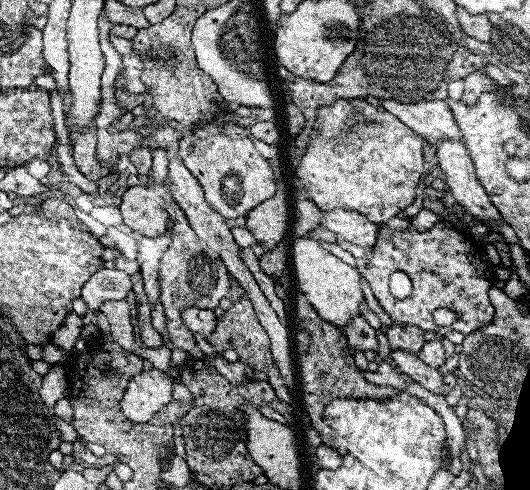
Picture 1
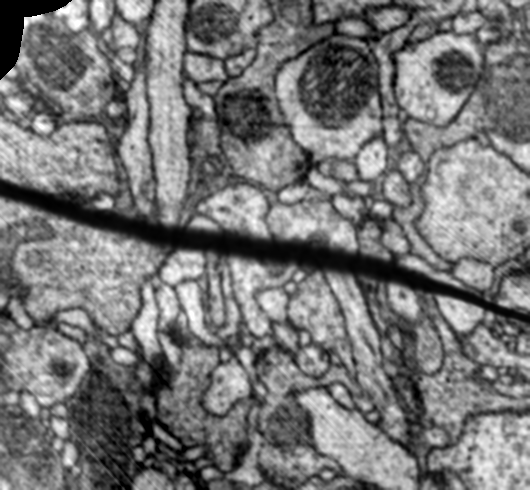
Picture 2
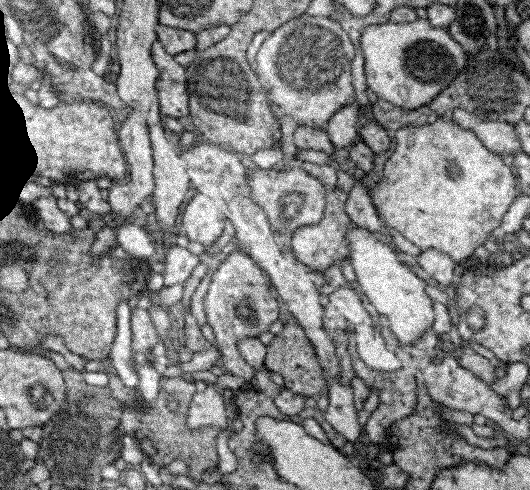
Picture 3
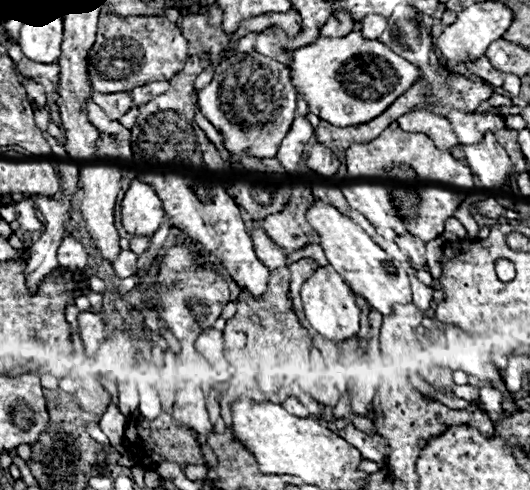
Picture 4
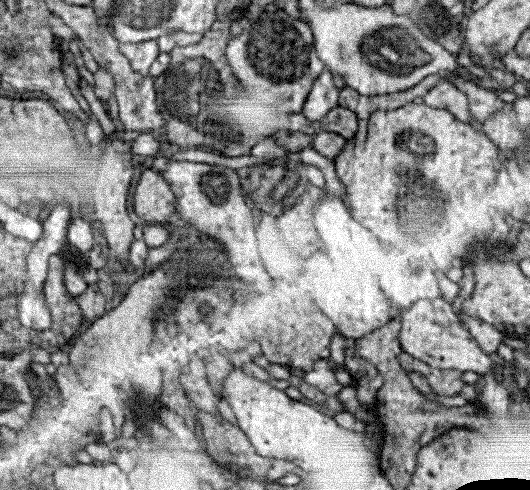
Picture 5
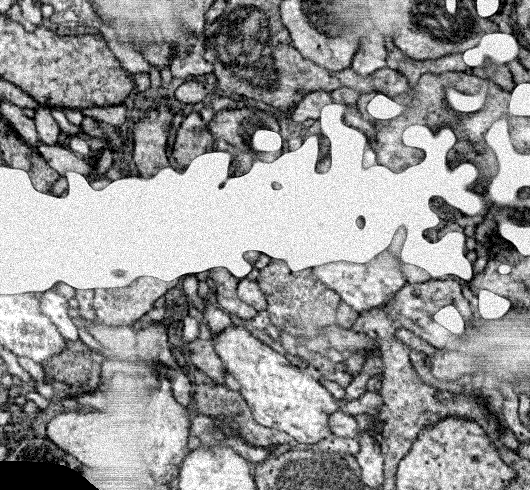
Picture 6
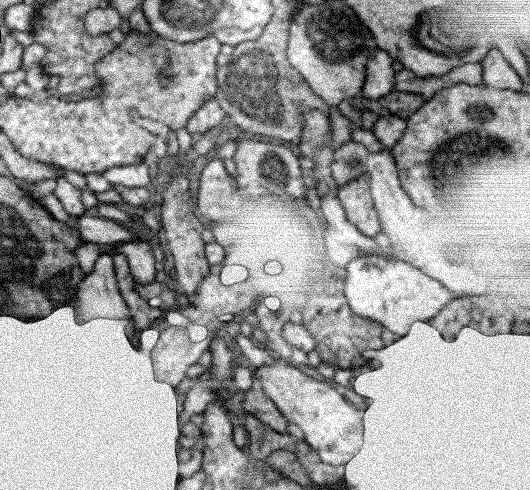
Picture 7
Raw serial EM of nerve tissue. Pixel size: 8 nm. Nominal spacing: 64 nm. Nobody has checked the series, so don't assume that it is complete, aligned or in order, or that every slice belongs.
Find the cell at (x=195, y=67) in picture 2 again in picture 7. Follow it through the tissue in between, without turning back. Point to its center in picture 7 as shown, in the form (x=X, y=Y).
(x=89, y=136)

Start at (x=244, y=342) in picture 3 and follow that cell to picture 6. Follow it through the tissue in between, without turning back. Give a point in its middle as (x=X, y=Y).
(x=248, y=292)

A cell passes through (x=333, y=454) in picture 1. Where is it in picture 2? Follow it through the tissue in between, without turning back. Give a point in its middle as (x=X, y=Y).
(x=439, y=439)

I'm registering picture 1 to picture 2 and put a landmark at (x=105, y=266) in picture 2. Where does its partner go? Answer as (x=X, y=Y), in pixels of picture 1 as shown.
(x=23, y=281)

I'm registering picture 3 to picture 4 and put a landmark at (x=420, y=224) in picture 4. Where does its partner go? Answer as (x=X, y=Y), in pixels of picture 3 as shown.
(x=449, y=246)

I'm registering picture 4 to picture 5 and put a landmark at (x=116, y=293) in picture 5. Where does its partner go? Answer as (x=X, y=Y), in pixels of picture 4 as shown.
(x=110, y=309)

